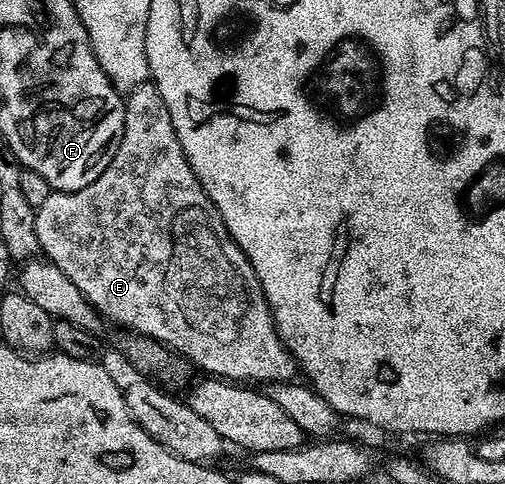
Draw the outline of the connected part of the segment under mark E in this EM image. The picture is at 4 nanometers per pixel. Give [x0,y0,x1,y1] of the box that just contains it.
[35,80,297,384]

